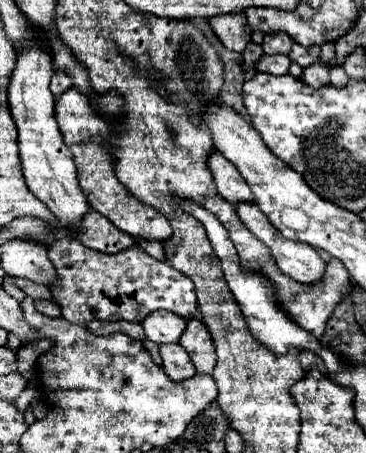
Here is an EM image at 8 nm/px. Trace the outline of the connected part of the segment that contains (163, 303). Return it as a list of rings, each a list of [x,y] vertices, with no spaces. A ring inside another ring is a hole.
[[[64,236],[48,248],[48,258],[60,276],[60,284],[50,286],[50,290],[68,322],[86,324],[92,318],[142,322],[146,314],[160,308],[190,318],[198,310],[190,278],[170,264],[152,258],[138,242],[116,254],[104,254],[82,246],[72,236]]]

